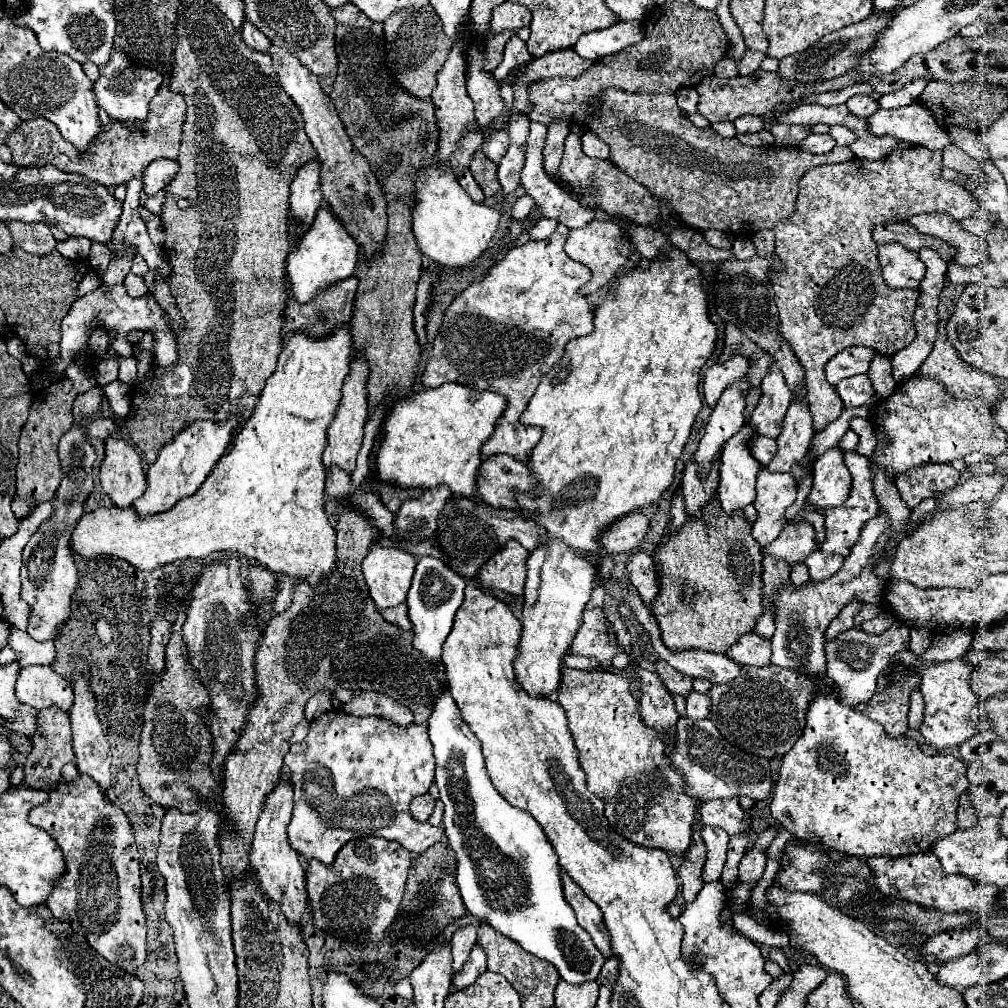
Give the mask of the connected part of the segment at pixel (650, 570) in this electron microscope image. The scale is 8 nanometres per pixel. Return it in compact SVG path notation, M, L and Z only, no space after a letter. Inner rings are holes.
M642 549L630 553L630 557L626 561L626 569L628 569L630 583L636 587L636 591L644 599L644 603L650 605L654 601L654 597L658 595L656 571L654 571L652 555L644 553Z

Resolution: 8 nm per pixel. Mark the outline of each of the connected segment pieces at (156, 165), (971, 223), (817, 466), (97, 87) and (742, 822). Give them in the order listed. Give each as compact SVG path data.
M158 159L144 171L144 193L148 197L156 195L160 189L164 189L174 175L178 173L178 161L174 159Z
M978 217L962 219L962 221L960 221L960 225L962 225L962 229L964 229L964 231L968 231L968 233L972 233L972 235L978 235L978 237L982 237L982 239L986 239L986 237L988 237L988 231L992 229L992 227L990 227L990 223L986 223L986 221L978 219Z
M840 447L828 449L814 463L814 493L810 493L810 503L824 507L842 505L852 487L850 471L844 465L844 455Z
M112 53L110 61L100 67L100 77L92 85L92 89L94 89L98 105L112 119L142 123L142 119L146 119L148 115L148 103L156 95L162 83L164 83L164 75L158 69L148 67L148 65L132 65L130 61L126 61L126 55Z
M726 799L726 801L704 801L698 807L702 825L712 825L724 829L730 837L738 833L748 833L750 823L748 815L738 805L738 799Z

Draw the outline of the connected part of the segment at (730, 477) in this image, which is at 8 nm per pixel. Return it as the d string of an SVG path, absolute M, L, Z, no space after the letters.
M746 421L744 429L740 429L730 441L726 441L722 451L722 465L720 465L720 483L718 483L718 497L722 503L722 509L726 513L734 513L738 509L744 509L748 503L754 503L756 499L756 477L762 469L760 461L756 461L750 453L750 441L754 439L756 429Z

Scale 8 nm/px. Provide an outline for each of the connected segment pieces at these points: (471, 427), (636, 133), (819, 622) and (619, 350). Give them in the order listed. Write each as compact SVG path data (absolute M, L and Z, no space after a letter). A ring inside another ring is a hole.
M444 383L436 389L426 389L402 397L402 401L396 401L390 407L390 413L384 419L384 437L376 451L376 473L372 477L376 483L388 483L400 489L430 489L438 483L446 483L454 497L472 497L472 501L482 501L476 495L476 473L482 463L478 449L494 431L494 423L502 415L504 407L506 399L502 395L492 391L476 391L458 383Z
M608 89L596 95L600 109L588 113L586 127L602 141L610 145L612 161L628 173L634 181L648 187L648 191L668 203L680 219L692 229L720 229L726 233L734 233L738 237L754 237L760 229L772 229L778 221L794 215L796 197L798 197L798 181L802 175L826 163L850 161L854 157L850 147L834 147L826 155L812 155L798 147L748 147L742 145L736 137L724 139L712 127L700 129L696 127L676 105L676 95L668 93L626 93L620 89Z
M878 513L874 519L866 523L858 543L852 547L852 553L846 557L842 569L828 577L826 581L808 581L802 587L794 587L792 583L784 583L778 593L770 599L774 609L774 623L776 631L772 635L772 663L784 669L798 669L800 673L816 675L824 673L826 659L824 659L824 631L828 629L830 621L842 611L850 599L858 597L866 603L880 605L884 581L872 575L874 557L884 551L888 541L888 519Z
M666 247L662 251L662 259L654 259L650 261L648 269L642 267L634 267L630 269L626 275L620 275L614 281L614 291L612 295L608 295L596 309L594 309L594 331L588 337L578 337L574 341L570 341L566 345L566 357L562 359L562 365L556 367L548 377L544 377L530 401L530 405L526 407L524 415L520 417L522 423L526 425L538 425L544 429L540 443L534 447L534 451L530 453L526 465L532 469L532 475L536 477L536 481L540 481L542 487L542 495L540 497L528 497L528 493L518 493L518 503L522 507L522 515L526 519L534 519L536 523L540 523L542 527L548 529L548 541L542 543L536 551L530 553L528 557L528 579L526 579L526 587L524 587L524 605L522 605L522 637L518 641L518 655L514 659L514 673L516 673L516 681L522 685L522 689L530 695L530 697L548 697L550 693L554 693L560 687L560 665L562 665L562 655L568 651L568 647L572 645L572 639L582 623L582 611L584 605L590 599L590 593L594 589L594 583L598 581L598 571L596 565L592 565L588 559L584 559L584 553L600 553L600 545L598 545L598 535L600 531L604 531L610 523L614 523L616 519L624 517L630 511L638 511L640 507L648 507L652 505L670 485L674 479L674 467L676 461L684 449L684 443L692 431L692 423L702 407L700 401L700 393L698 393L698 383L700 383L700 371L706 365L706 361L710 359L710 355L716 349L716 339L718 339L718 331L716 325L710 321L710 313L708 313L708 297L706 291L702 289L702 271L688 259L688 255L678 249L678 247ZM570 365L570 373L566 377L564 383L560 385L552 385L550 379L558 373L558 369L568 367Z

